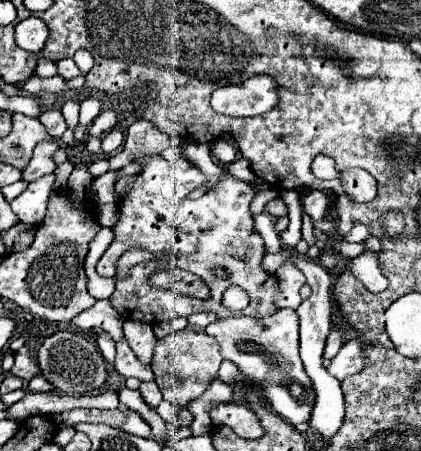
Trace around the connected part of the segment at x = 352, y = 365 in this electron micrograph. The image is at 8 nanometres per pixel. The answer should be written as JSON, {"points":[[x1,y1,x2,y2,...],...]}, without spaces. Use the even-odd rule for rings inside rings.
{"points":[[359,338,347,342,339,354,331,360,331,366,327,368,327,372,331,372,331,376,335,376,337,380,345,380,351,374,357,374,359,368,363,368,363,344]]}

